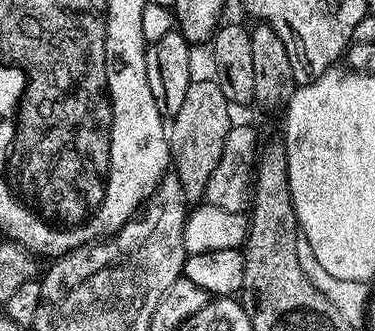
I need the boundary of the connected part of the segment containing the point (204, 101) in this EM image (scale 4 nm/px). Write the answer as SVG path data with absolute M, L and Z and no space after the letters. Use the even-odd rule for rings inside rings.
M194 78L190 82L187 97L183 97L183 106L179 113L171 116L171 126L167 131L171 163L176 167L175 174L181 185L207 187L207 181L211 179L211 173L215 173L215 165L219 165L219 157L223 155L223 145L231 126L229 111L231 104L212 78Z

